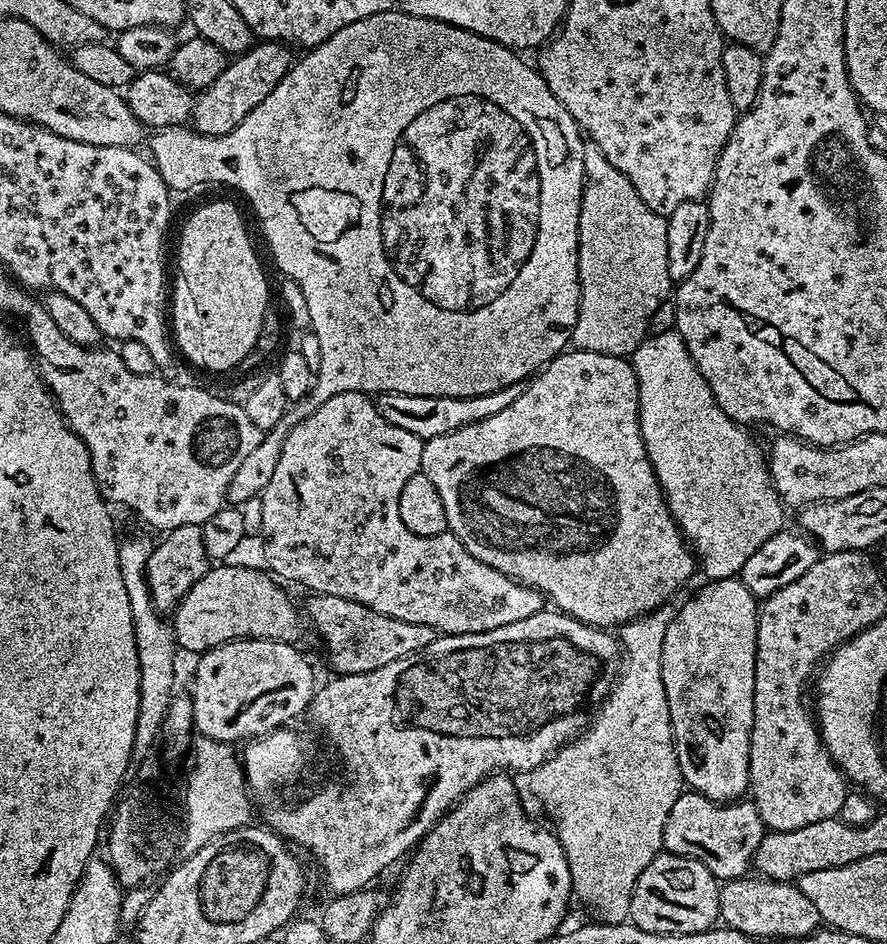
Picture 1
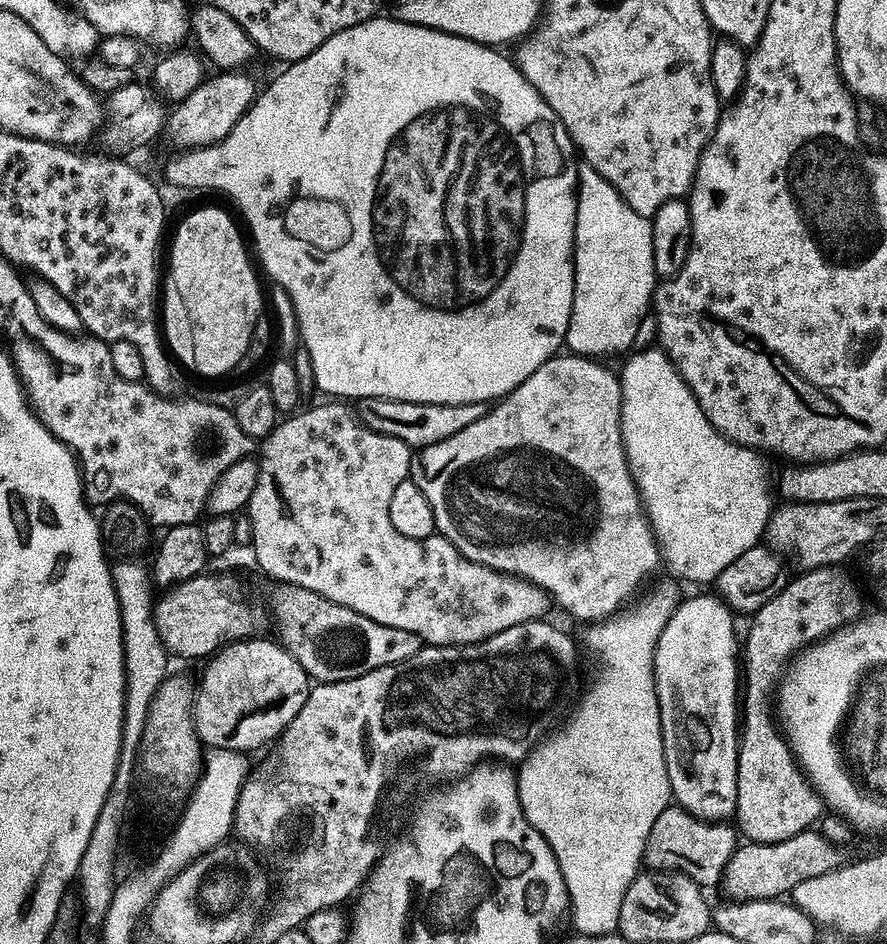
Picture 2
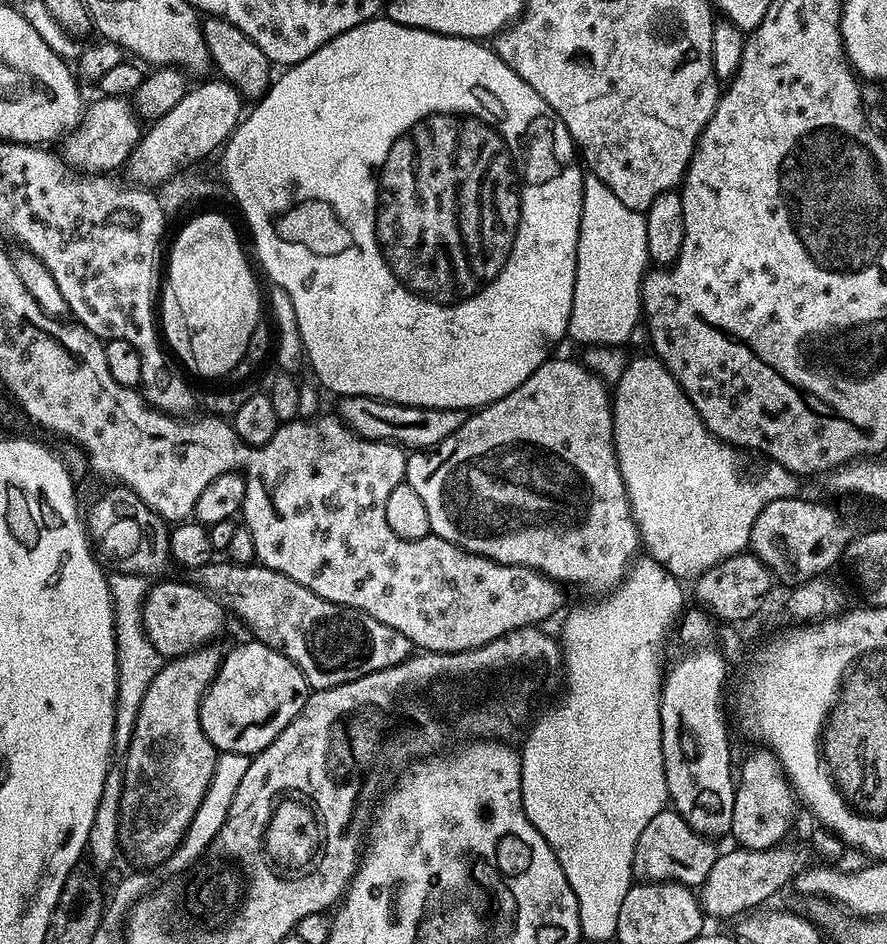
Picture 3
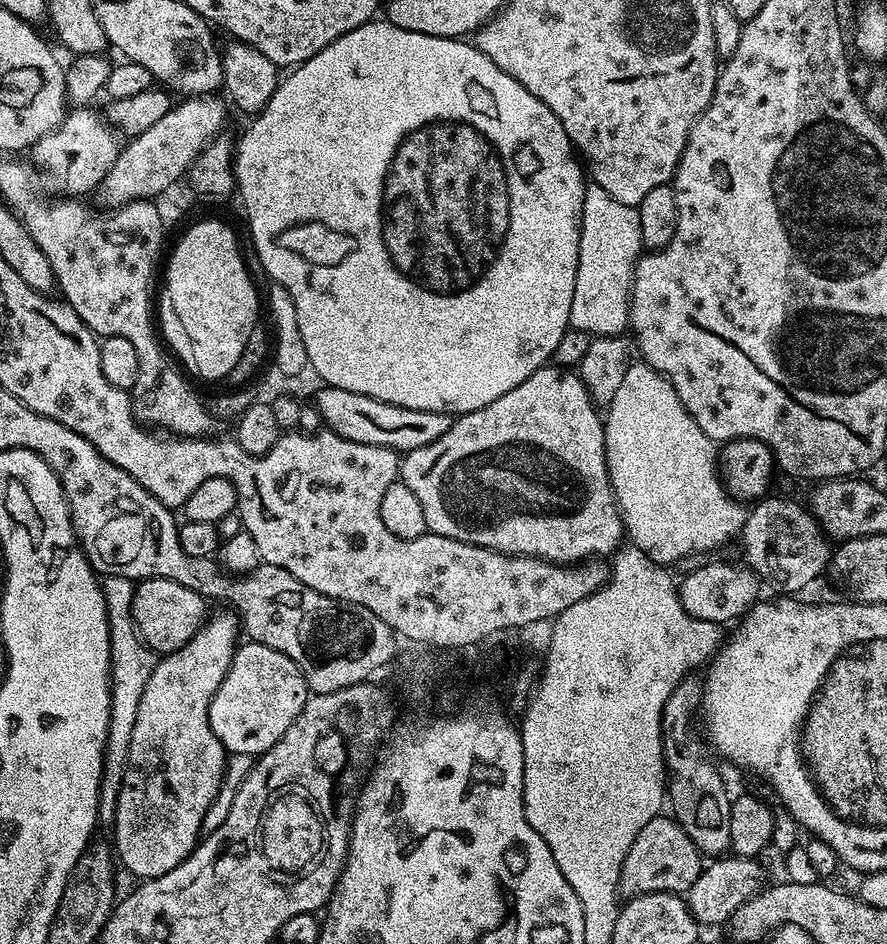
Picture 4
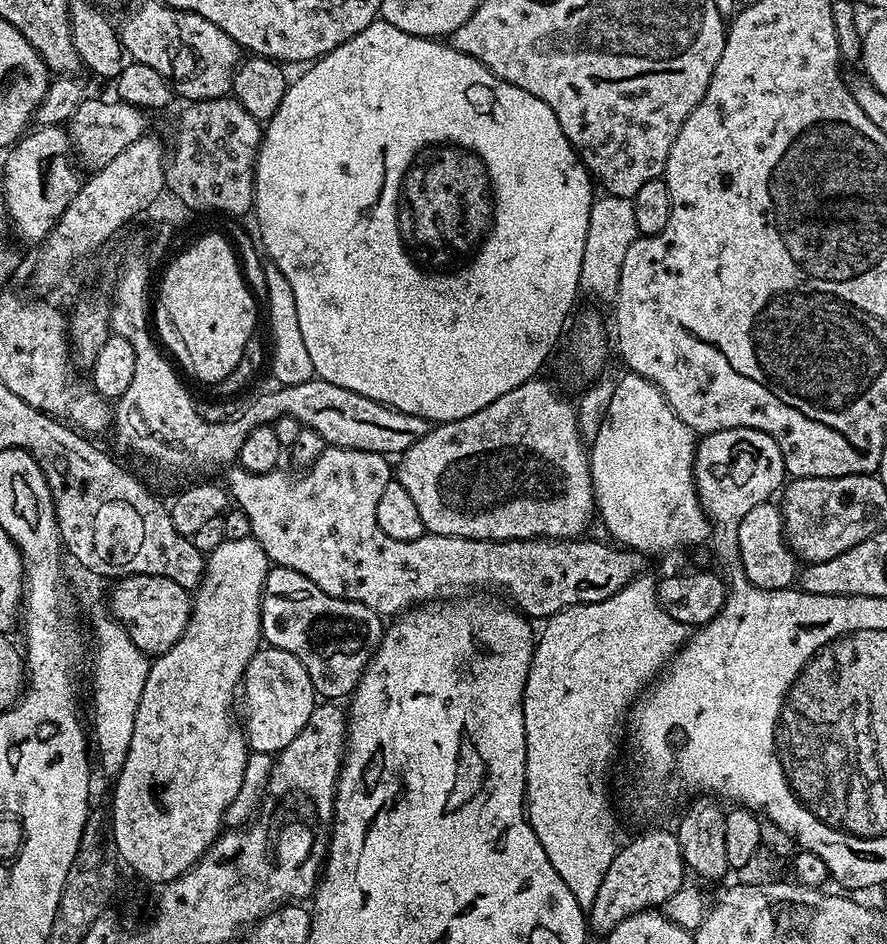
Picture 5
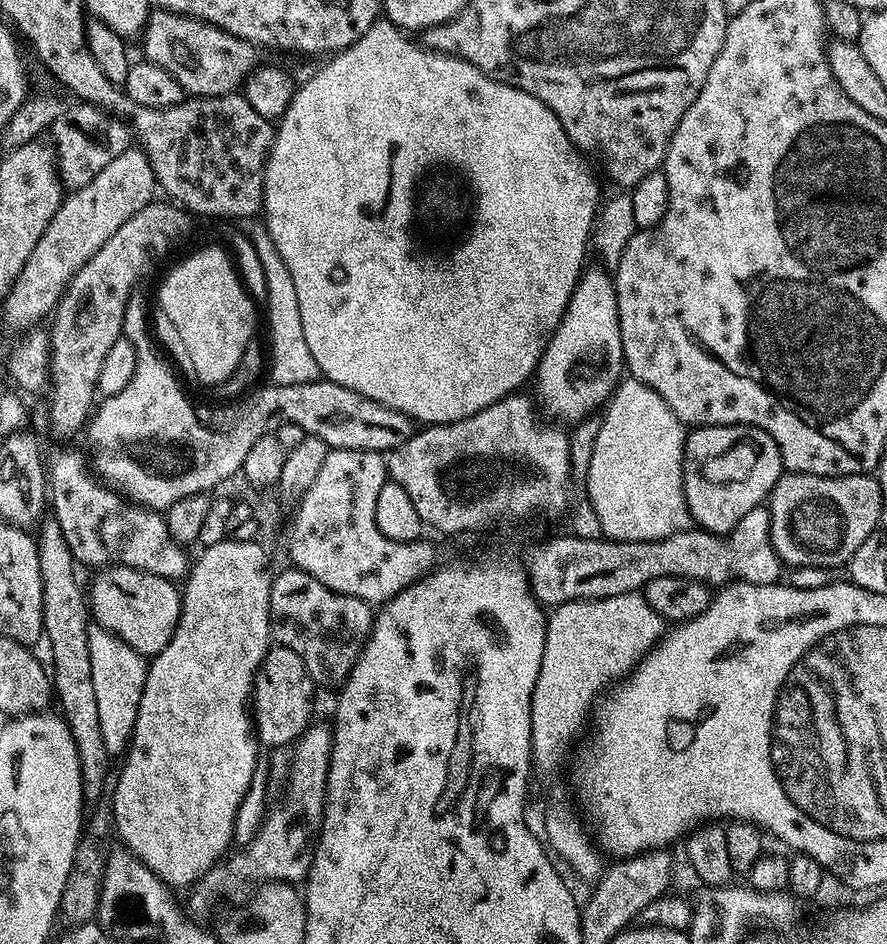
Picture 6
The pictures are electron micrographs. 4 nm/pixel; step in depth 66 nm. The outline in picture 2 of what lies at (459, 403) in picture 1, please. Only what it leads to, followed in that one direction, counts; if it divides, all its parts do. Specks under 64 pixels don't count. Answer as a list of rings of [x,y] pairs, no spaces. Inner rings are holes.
[[[366,398],[355,401],[354,411],[360,423],[365,424],[370,430],[398,438],[406,442],[409,448],[419,450],[458,434],[458,430],[466,430],[470,422],[478,422],[478,418],[484,416],[486,408],[482,404],[419,404]]]

